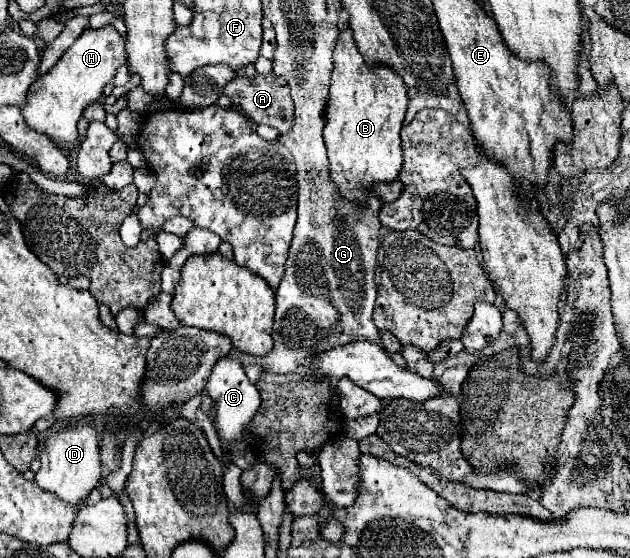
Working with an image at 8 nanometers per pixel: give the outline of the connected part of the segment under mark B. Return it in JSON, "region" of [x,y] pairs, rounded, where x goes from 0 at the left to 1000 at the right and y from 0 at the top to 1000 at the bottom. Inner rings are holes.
{"region":[[[556,47],[540,54],[527,97],[530,125],[524,140],[524,179],[514,226],[524,315],[546,355],[578,362],[594,326],[619,326],[632,319],[638,297],[635,229],[648,194],[648,161],[635,133],[619,118],[581,115],[578,100],[565,86]]]}

